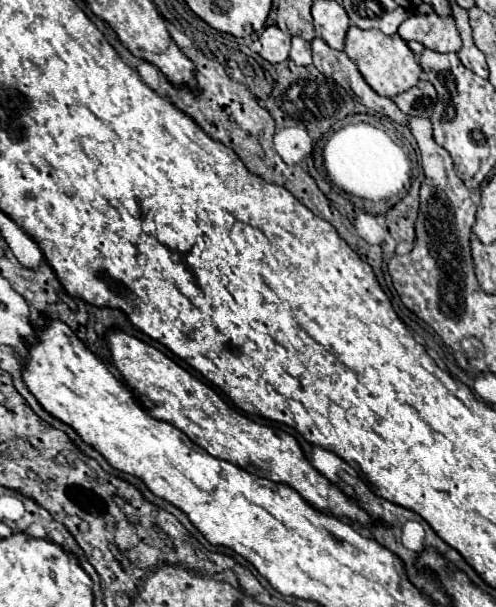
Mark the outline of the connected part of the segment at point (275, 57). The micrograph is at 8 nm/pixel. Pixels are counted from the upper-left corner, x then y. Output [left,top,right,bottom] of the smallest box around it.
[259,25,291,63]

